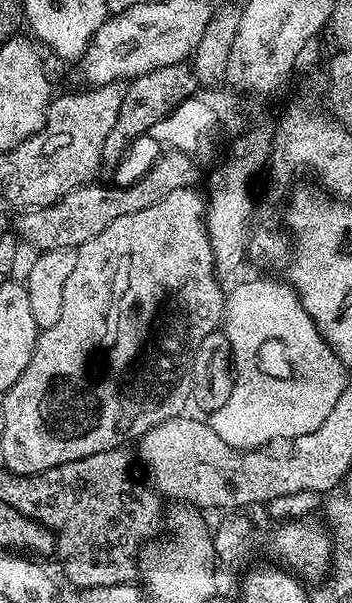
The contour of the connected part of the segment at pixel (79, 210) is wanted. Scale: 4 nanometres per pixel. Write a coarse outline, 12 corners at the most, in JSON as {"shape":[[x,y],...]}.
{"shape":[[176,150],[126,188],[90,182],[20,213],[36,248],[80,248],[123,214],[196,185]]}

